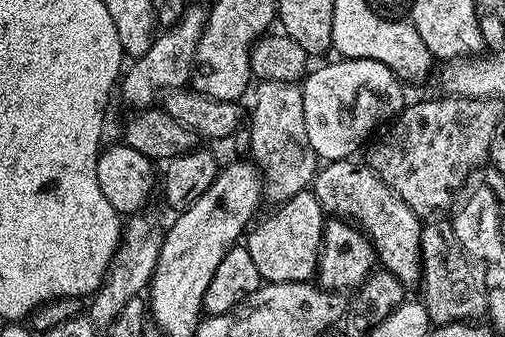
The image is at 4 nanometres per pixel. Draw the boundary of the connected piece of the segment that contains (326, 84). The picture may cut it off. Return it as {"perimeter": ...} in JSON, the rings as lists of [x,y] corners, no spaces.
{"perimeter":[[[368,58],[364,59],[338,59],[336,63],[330,63],[318,68],[316,71],[311,70],[307,77],[305,78],[303,84],[303,95],[304,95],[304,115],[305,115],[305,127],[308,130],[309,143],[312,144],[312,149],[315,154],[319,157],[319,160],[325,162],[331,161],[341,161],[347,160],[354,155],[364,143],[364,140],[367,139],[368,135],[380,125],[385,126],[391,119],[397,117],[406,106],[406,99],[404,99],[404,91],[401,87],[403,84],[399,77],[387,67],[386,64],[378,62],[376,60],[370,60]]]}

